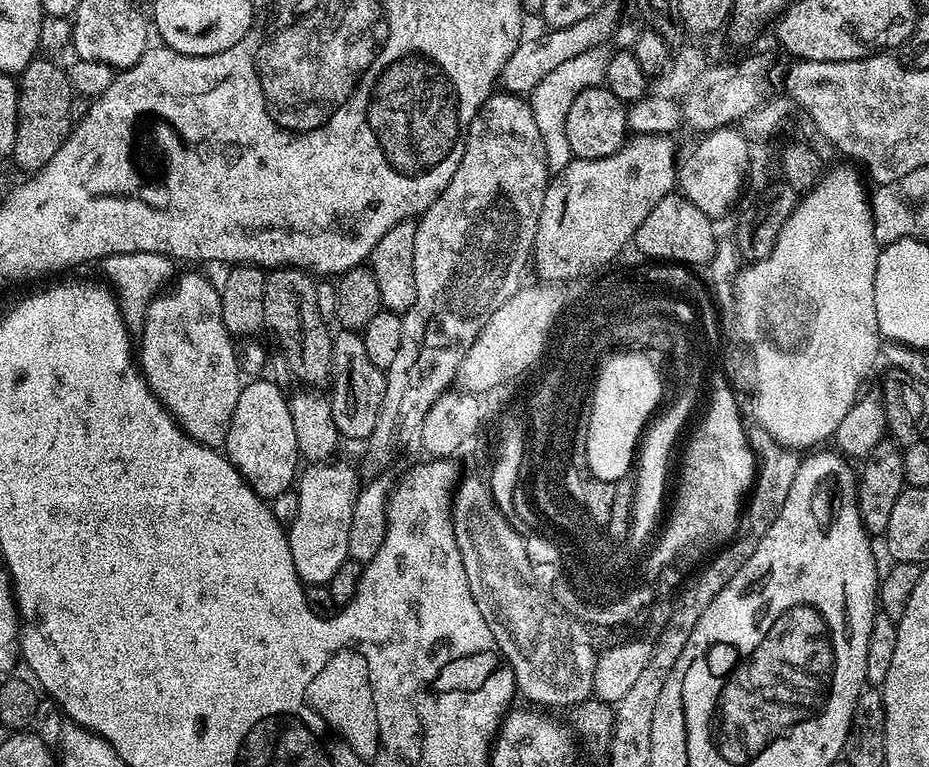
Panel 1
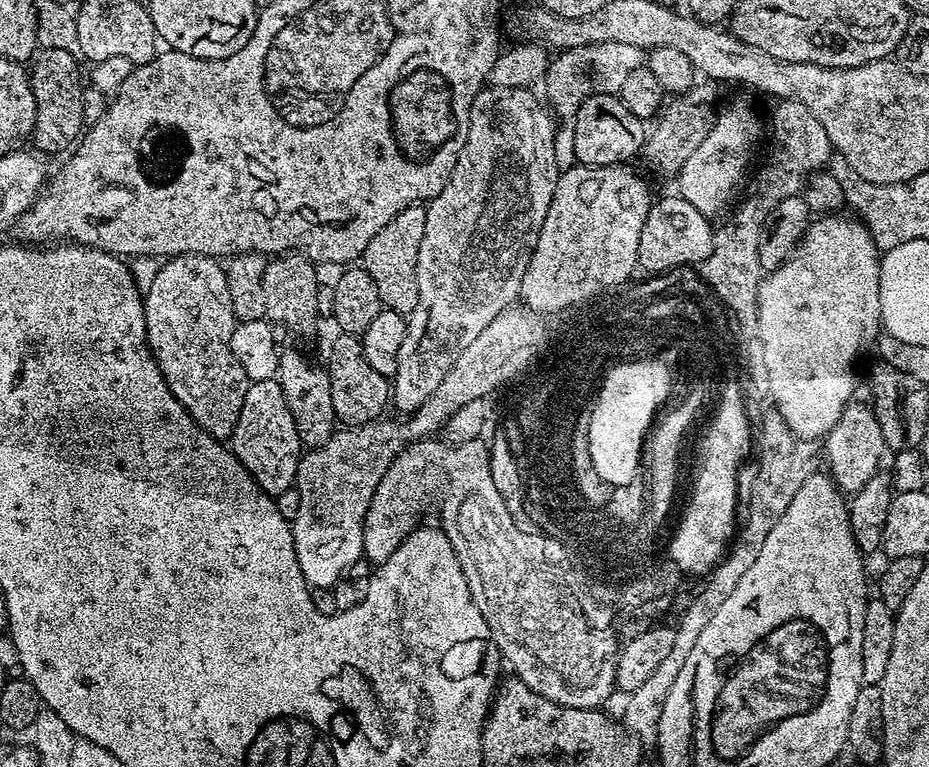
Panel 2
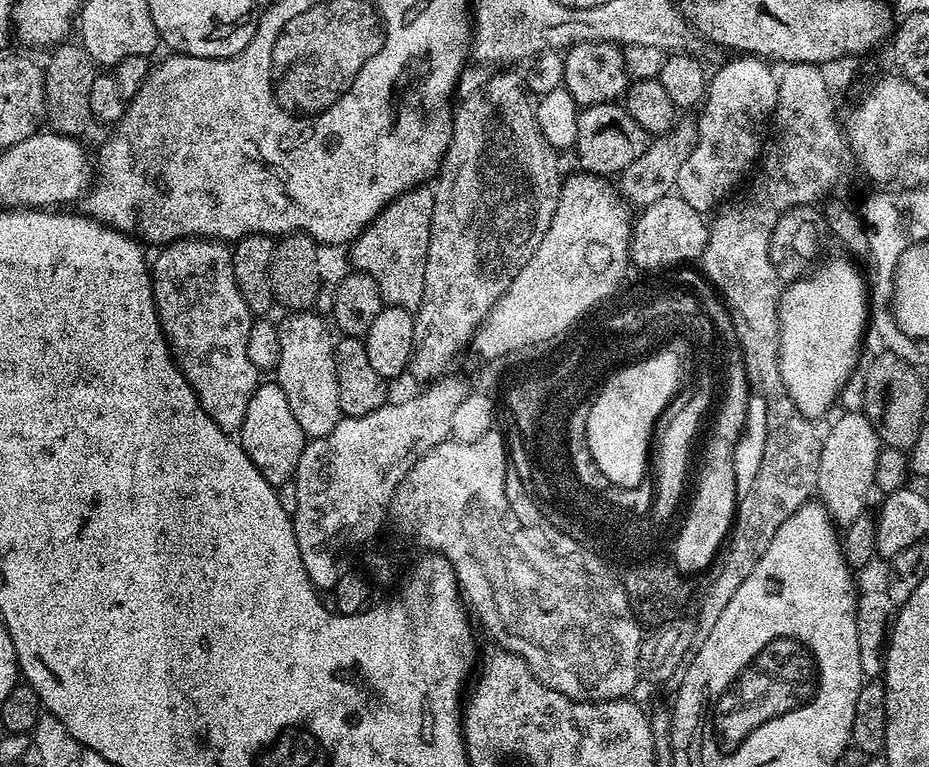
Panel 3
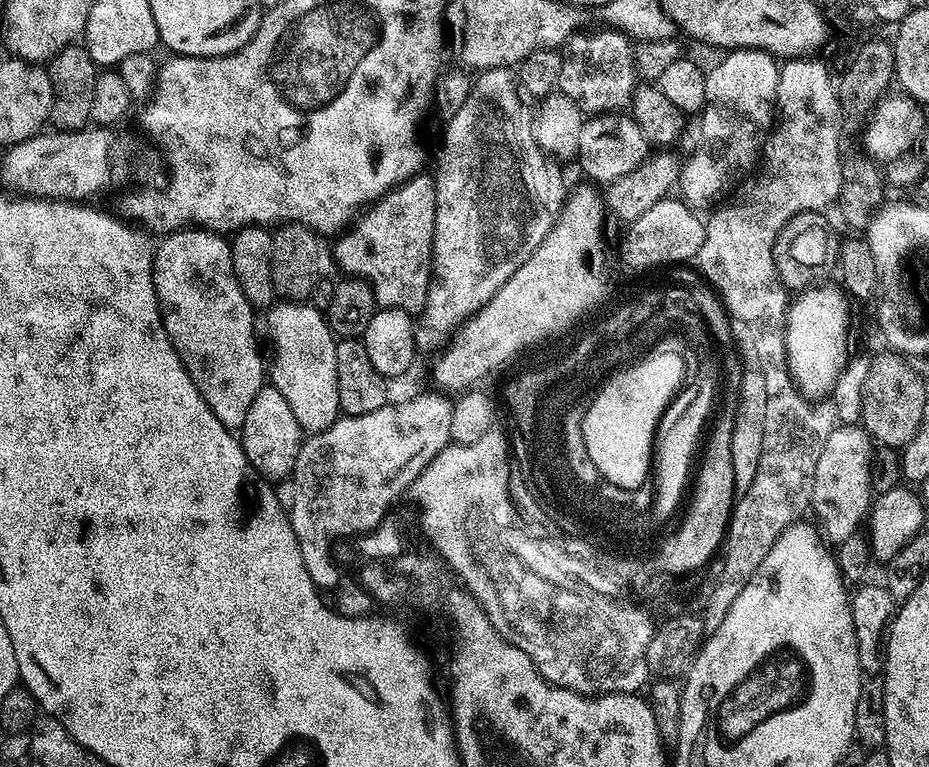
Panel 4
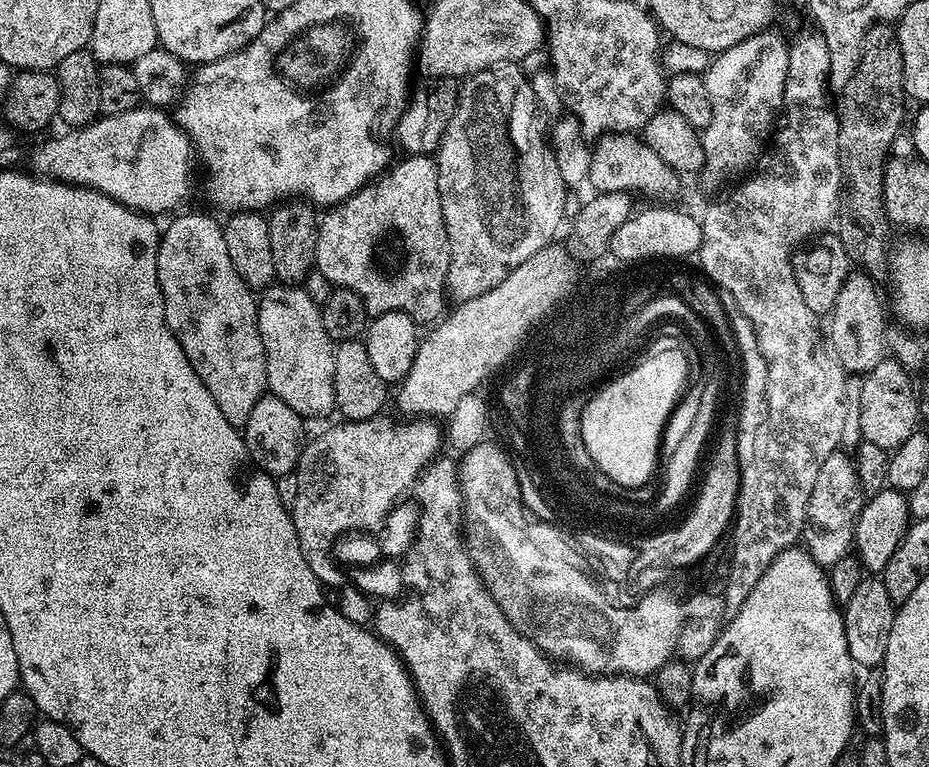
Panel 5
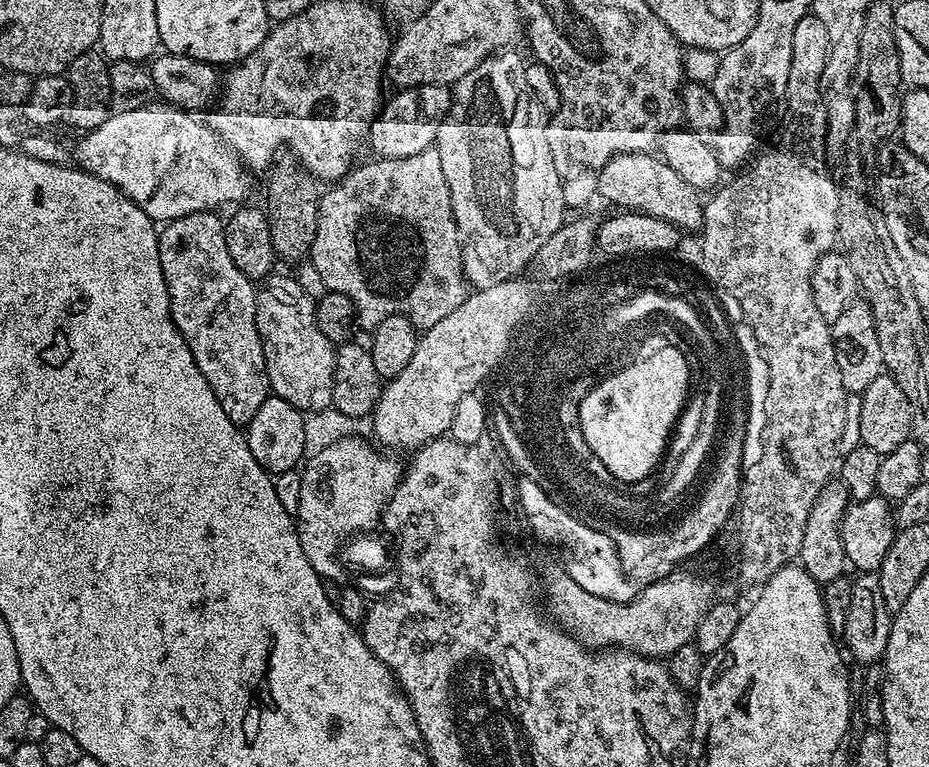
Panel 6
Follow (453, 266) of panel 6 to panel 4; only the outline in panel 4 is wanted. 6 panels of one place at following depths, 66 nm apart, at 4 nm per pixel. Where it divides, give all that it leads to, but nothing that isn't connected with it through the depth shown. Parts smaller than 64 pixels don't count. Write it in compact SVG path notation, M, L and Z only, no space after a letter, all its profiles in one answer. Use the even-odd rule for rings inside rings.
M424 175L411 176L367 205L332 248L337 266L349 277L368 284L382 308L401 308L419 314L428 300L428 287L432 284L436 182L431 175Z

